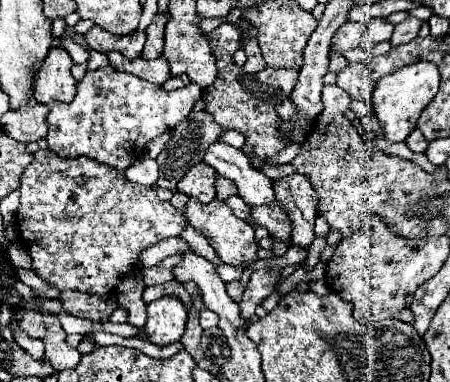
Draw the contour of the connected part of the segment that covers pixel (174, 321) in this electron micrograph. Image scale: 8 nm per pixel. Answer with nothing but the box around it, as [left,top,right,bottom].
[144,297,186,347]

